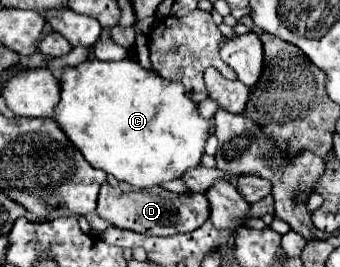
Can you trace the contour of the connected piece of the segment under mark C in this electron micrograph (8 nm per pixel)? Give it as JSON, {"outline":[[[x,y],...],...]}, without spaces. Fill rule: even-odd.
{"outline":[[[134,59],[122,61],[84,61],[62,73],[62,99],[54,111],[54,121],[64,129],[86,161],[132,185],[134,191],[150,189],[172,179],[180,179],[188,169],[198,167],[210,137],[210,121],[200,117],[198,105],[188,97],[180,81],[164,79],[152,69],[140,67]]]}

